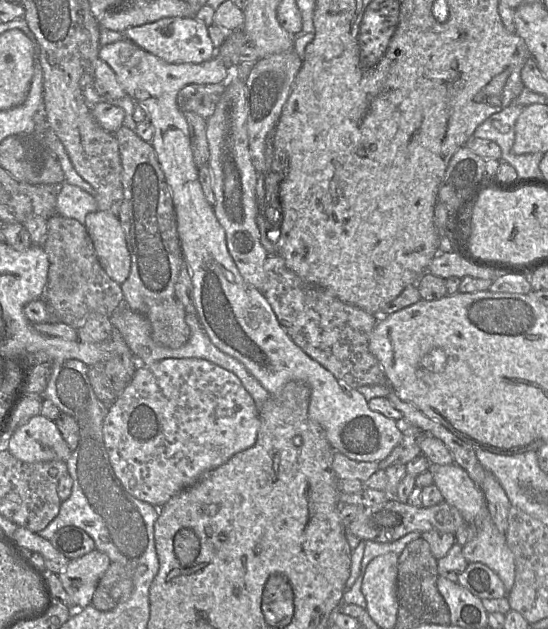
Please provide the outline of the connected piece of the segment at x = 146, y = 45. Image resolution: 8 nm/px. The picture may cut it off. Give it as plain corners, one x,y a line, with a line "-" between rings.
165,17
141,26
127,28
124,35
136,45
168,63
201,63
216,54
208,26
195,17

